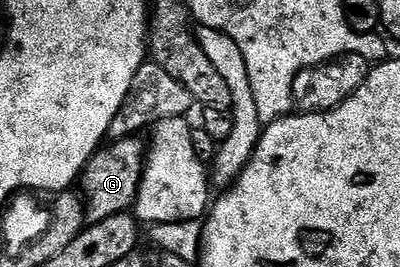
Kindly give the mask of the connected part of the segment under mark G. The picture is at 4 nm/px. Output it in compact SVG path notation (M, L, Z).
M133 136L103 145L88 160L80 175L80 193L86 206L87 223L108 220L108 216L127 213L138 198L142 173L146 167L147 143Z

